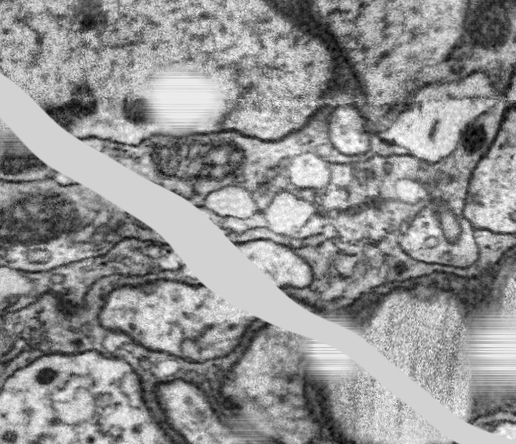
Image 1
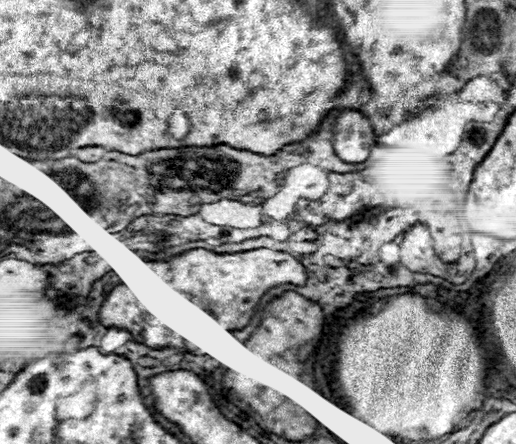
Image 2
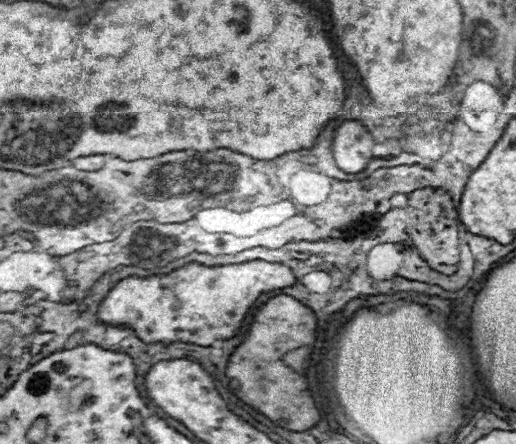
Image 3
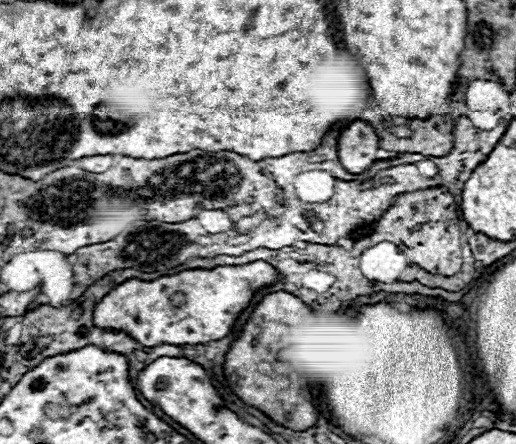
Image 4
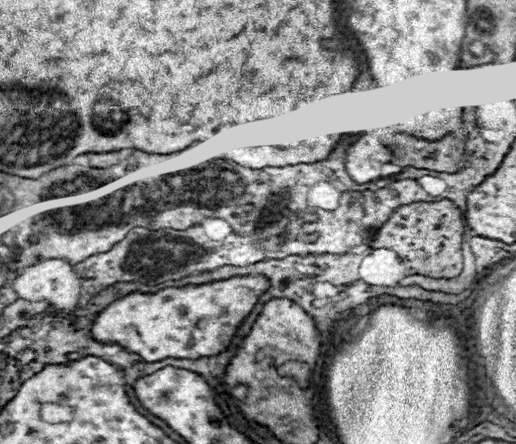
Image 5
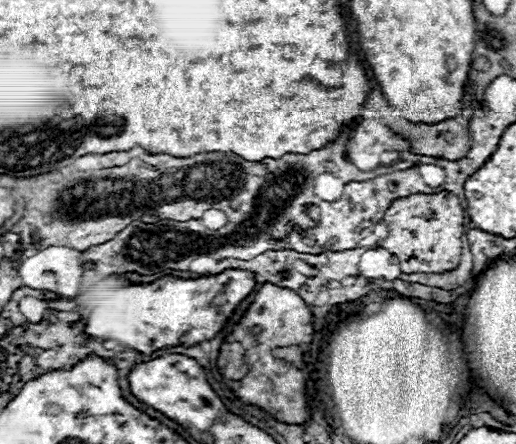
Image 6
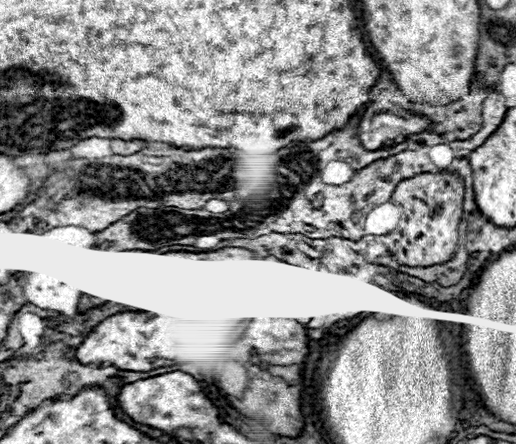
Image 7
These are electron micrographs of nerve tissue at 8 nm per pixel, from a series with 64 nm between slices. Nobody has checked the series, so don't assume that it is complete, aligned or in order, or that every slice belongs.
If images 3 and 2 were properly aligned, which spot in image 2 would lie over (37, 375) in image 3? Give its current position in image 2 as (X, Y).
(35, 378)

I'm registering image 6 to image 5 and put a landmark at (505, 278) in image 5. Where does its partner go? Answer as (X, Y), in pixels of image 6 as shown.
(504, 275)

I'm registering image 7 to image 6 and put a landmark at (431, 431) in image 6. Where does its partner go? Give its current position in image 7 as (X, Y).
(429, 443)

